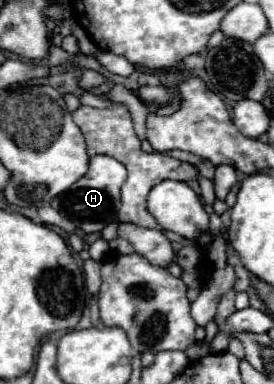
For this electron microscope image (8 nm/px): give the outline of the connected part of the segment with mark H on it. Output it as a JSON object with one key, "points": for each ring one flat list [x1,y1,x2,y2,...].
{"points":[[94,155,90,157,88,173,66,191,66,197,62,193,56,199,56,207,62,215,66,213,66,219,70,219,86,235,100,233,108,223,116,221,116,213,120,205,120,187,124,181,126,181,126,167,120,161,108,155]]}

